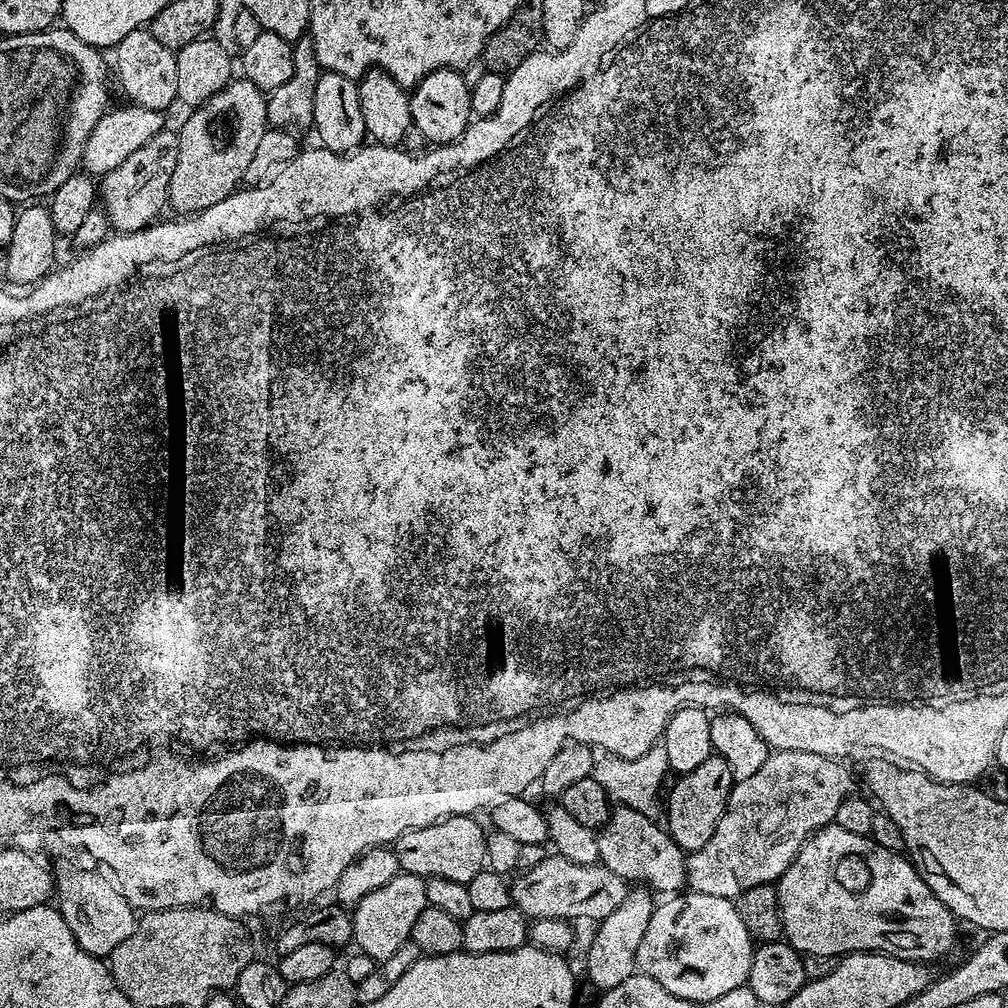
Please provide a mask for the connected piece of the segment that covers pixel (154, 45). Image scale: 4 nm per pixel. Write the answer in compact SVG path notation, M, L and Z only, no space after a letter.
M147 27L134 30L122 38L114 49L116 55L116 68L114 64L114 76L120 79L120 88L128 95L131 103L164 112L171 104L177 103L178 94L178 66L176 65L176 53L173 49L162 46L158 38Z

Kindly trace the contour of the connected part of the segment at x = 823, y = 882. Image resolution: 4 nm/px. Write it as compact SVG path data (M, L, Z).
M834 822L828 824L825 828L819 828L804 843L802 850L798 850L794 862L790 862L790 866L781 874L780 879L776 881L774 887L778 894L780 927L782 929L783 939L793 950L808 958L811 958L811 956L832 956L831 958L839 958L841 956L847 956L849 952L882 952L885 956L897 956L903 960L929 962L928 960L942 959L956 944L956 927L958 927L956 917L952 915L952 911L945 904L938 902L938 898L932 893L930 886L926 886L926 882L922 882L918 870L912 865L907 855L900 852L892 852L890 849L876 844L871 836L850 834L850 830L842 830L842 826L838 826Z

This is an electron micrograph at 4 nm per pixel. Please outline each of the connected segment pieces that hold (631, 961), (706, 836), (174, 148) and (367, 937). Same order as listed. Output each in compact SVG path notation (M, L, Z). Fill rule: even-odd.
M636 886L629 891L626 902L622 902L622 906L610 914L610 918L595 925L596 933L588 948L588 980L597 990L618 986L637 971L638 946L642 943L642 934L646 934L646 926L650 926L653 907L653 893L647 887Z
M715 754L706 758L706 762L702 762L697 769L683 773L677 780L680 781L668 792L668 804L666 800L666 831L674 843L687 854L698 851L706 846L706 842L710 842L710 834L714 834L714 829L718 827L726 810L734 781L730 766L726 766L726 758Z
M175 131L160 132L142 150L134 150L122 166L110 170L99 181L98 196L102 201L102 210L108 215L109 225L117 233L141 232L149 224L157 223L163 208L169 207L168 191L170 180L174 178L174 168L178 166L179 135Z
M401 871L394 878L390 878L386 886L362 898L362 902L356 904L350 912L355 947L361 953L369 955L375 962L390 958L390 954L397 952L407 940L412 938L414 922L418 922L418 914L422 914L422 910L429 907L426 898L427 885L428 880L425 877Z

